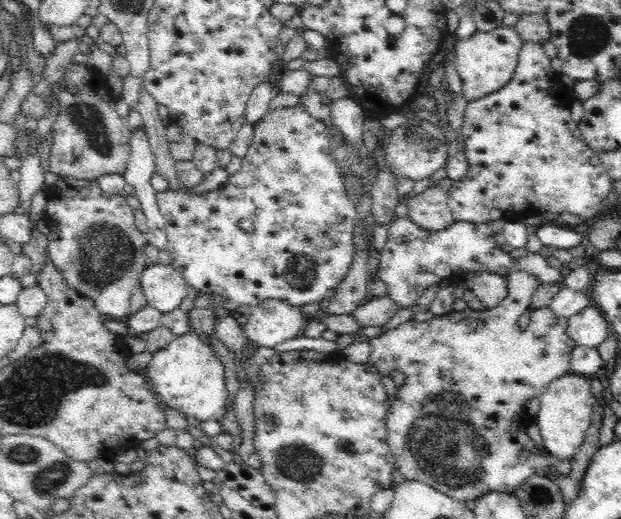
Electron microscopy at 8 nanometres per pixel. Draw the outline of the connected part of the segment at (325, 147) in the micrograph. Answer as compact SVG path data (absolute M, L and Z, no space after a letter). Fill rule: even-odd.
M301 103L294 107L277 108L269 110L254 124L254 136L246 156L243 158L242 168L234 176L229 176L227 181L218 189L207 191L203 194L193 195L186 188L180 191L157 192L156 202L164 219L166 219L165 233L167 244L165 249L170 252L170 264L182 274L187 286L199 292L216 293L222 296L222 308L236 310L240 306L251 306L265 300L283 300L295 307L304 306L311 302L324 303L332 290L338 286L349 271L356 249L354 248L354 229L356 228L356 206L352 204L346 194L342 176L334 160L326 120L312 116L305 105ZM242 220L250 220L253 224L251 231L240 228Z

